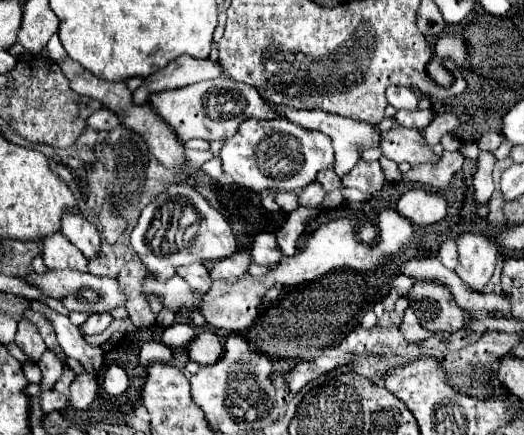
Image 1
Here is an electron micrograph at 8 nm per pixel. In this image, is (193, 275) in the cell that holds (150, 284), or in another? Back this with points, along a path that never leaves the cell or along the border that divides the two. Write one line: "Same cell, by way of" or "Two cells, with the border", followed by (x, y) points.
Two cells, with the border (177, 274), (186, 281), (193, 294), (197, 296), (197, 301), (193, 304), (194, 309)

